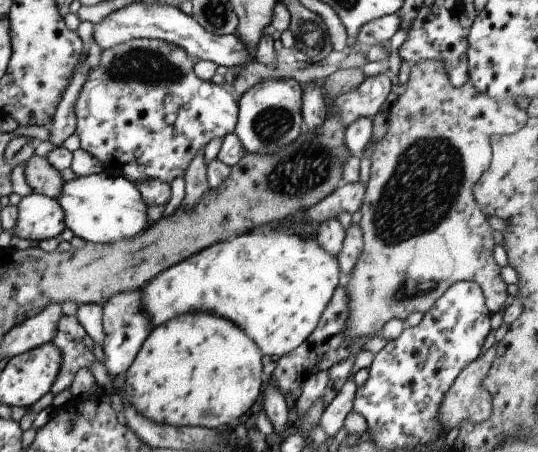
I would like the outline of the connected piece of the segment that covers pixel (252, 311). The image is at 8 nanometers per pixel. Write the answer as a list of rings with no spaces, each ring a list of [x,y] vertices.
[[[273,229],[256,230],[215,242],[203,248],[203,251],[164,269],[142,285],[140,305],[151,329],[189,312],[213,314],[232,321],[243,330],[255,342],[261,355],[281,357],[311,335],[333,290],[342,280],[336,257],[324,252],[315,239],[302,240],[295,234]]]

